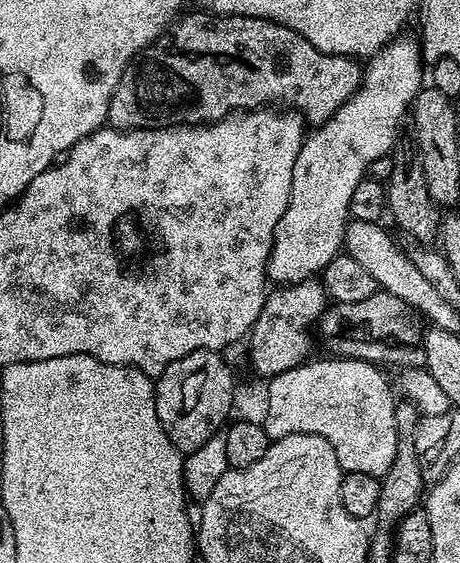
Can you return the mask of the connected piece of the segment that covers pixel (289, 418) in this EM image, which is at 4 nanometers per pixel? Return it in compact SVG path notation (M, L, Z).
M352 357L326 359L330 361L307 360L292 367L268 381L268 415L265 421L266 434L271 439L307 433L320 435L320 439L328 439L332 443L332 451L336 451L336 459L340 463L343 474L359 473L372 475L381 479L392 467L392 459L396 459L396 443L398 442L398 424L396 423L396 396L390 390L386 377L377 364L368 361L355 361Z

